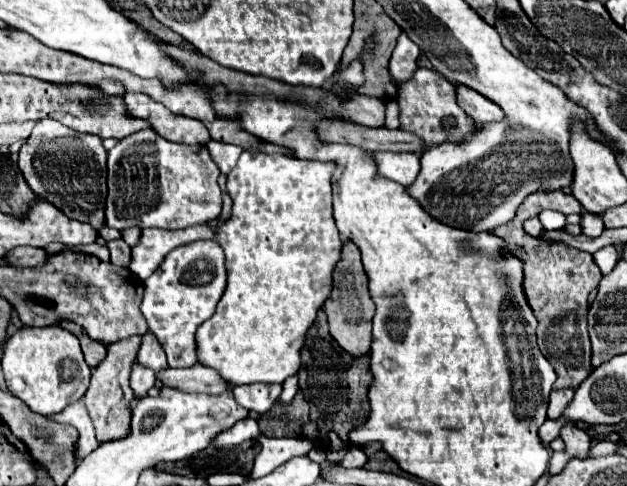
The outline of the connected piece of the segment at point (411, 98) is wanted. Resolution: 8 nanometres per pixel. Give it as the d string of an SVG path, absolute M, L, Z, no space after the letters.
M419 67L409 81L401 83L397 89L397 105L401 129L417 133L425 141L425 149L429 149L431 145L441 145L443 141L461 145L463 137L477 133L473 119L465 115L463 109L457 105L457 87L433 69Z

